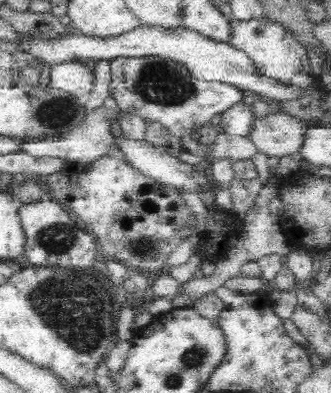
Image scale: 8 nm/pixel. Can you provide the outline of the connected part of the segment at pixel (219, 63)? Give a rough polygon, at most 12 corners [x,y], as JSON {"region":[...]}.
{"region":[[184,26],[116,37],[20,37],[48,65],[156,56],[195,78],[294,101],[306,89],[257,72],[246,52]]}

